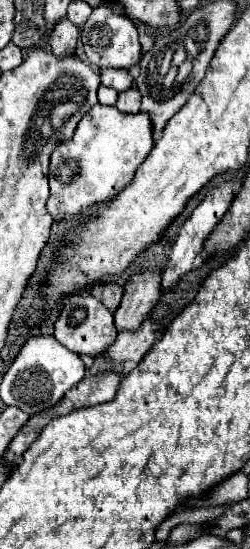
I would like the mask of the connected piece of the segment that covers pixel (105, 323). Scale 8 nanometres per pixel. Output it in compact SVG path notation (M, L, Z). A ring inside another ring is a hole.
M87 292L87 294L71 296L65 302L65 306L55 322L55 338L71 352L87 354L87 356L95 358L101 352L105 352L105 348L109 348L109 344L113 344L113 340L117 338L117 328L113 324L113 314L97 298L93 298Z

